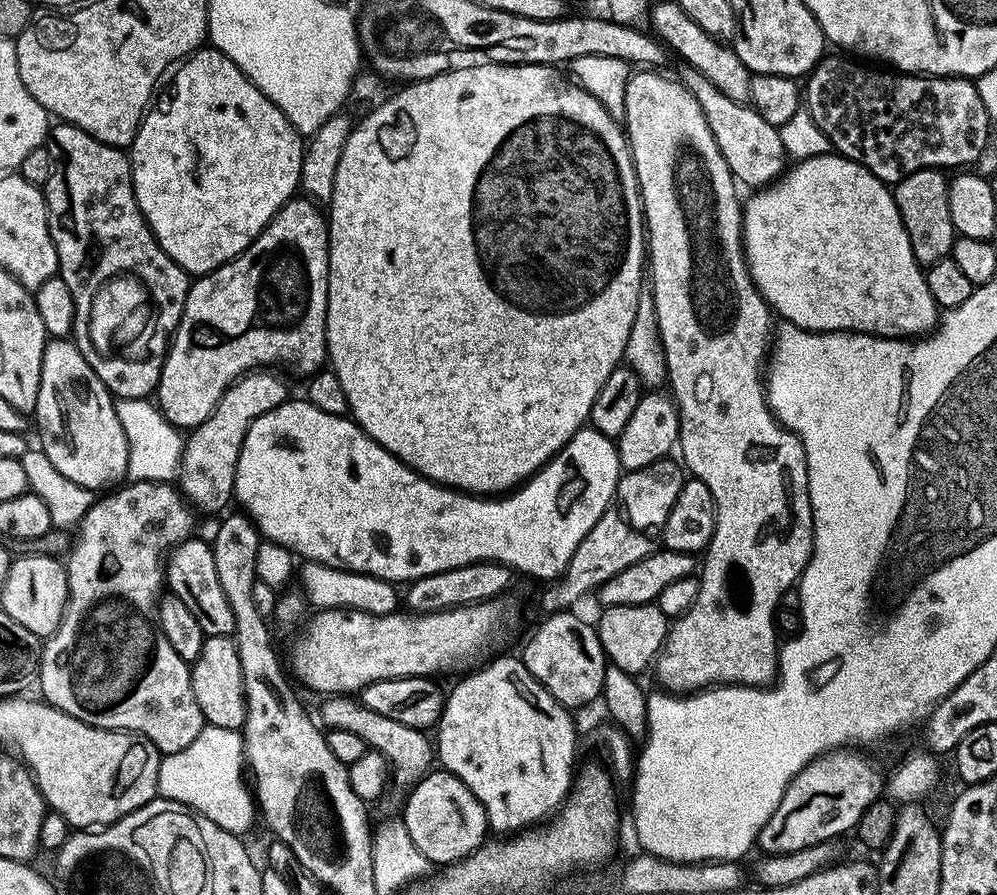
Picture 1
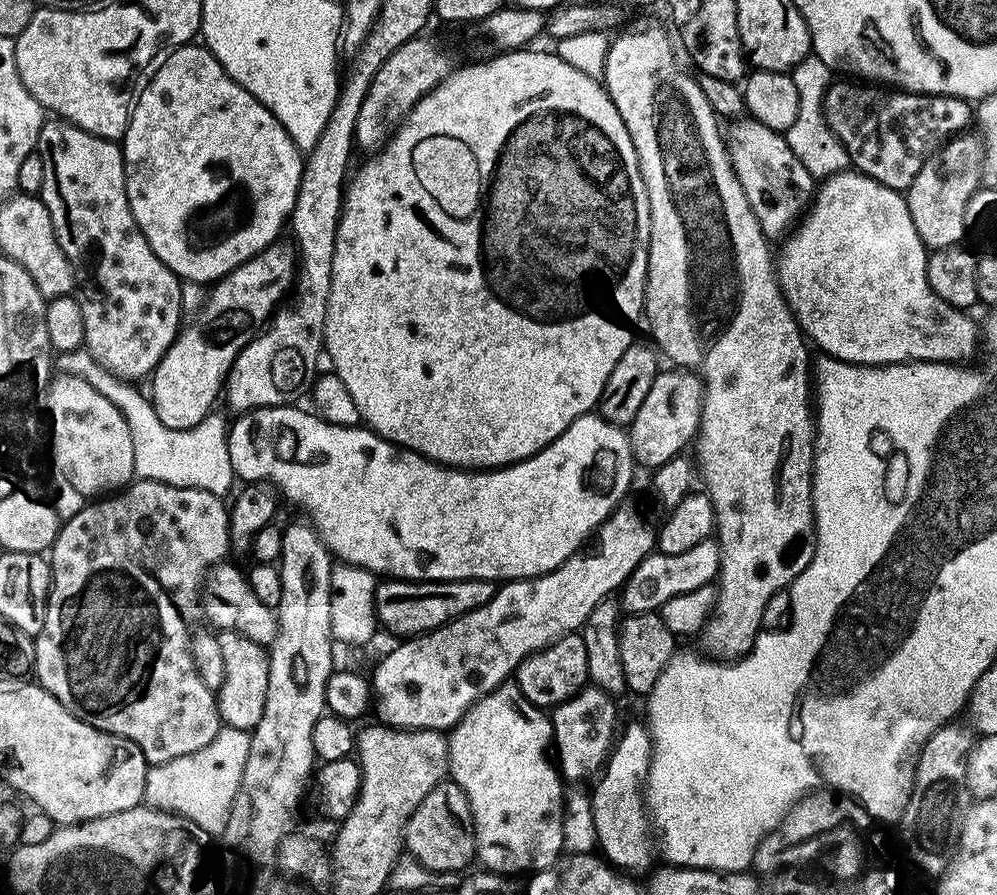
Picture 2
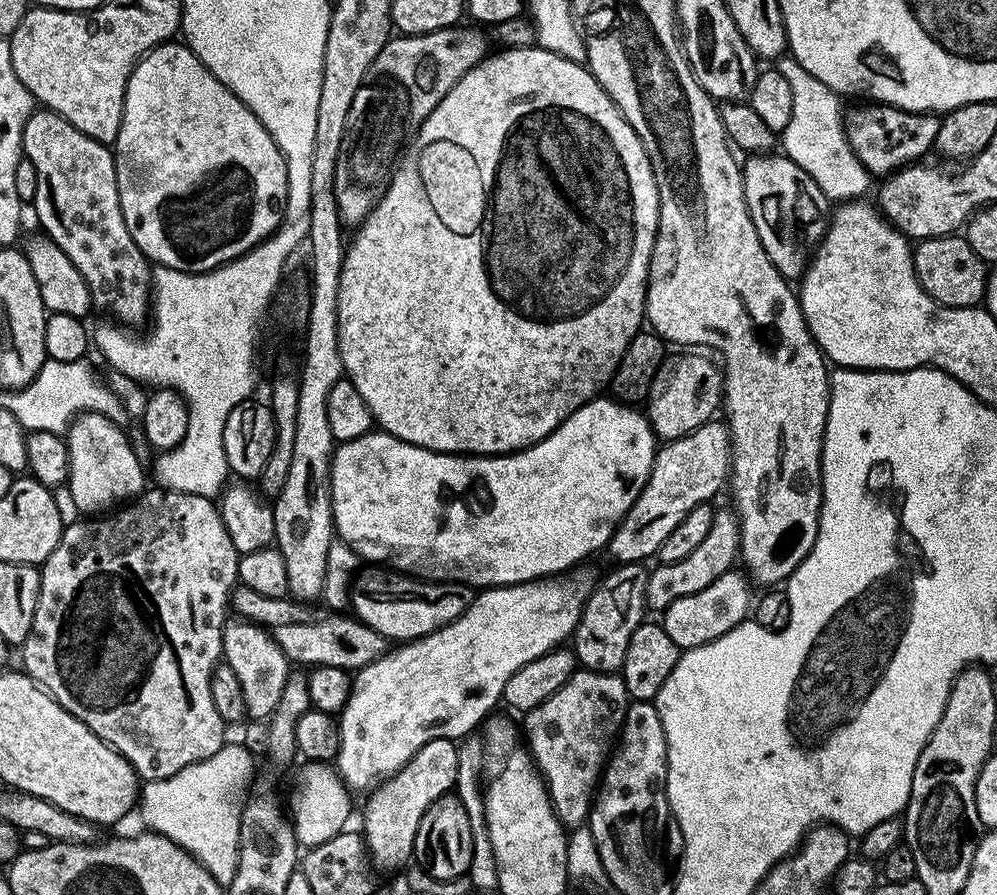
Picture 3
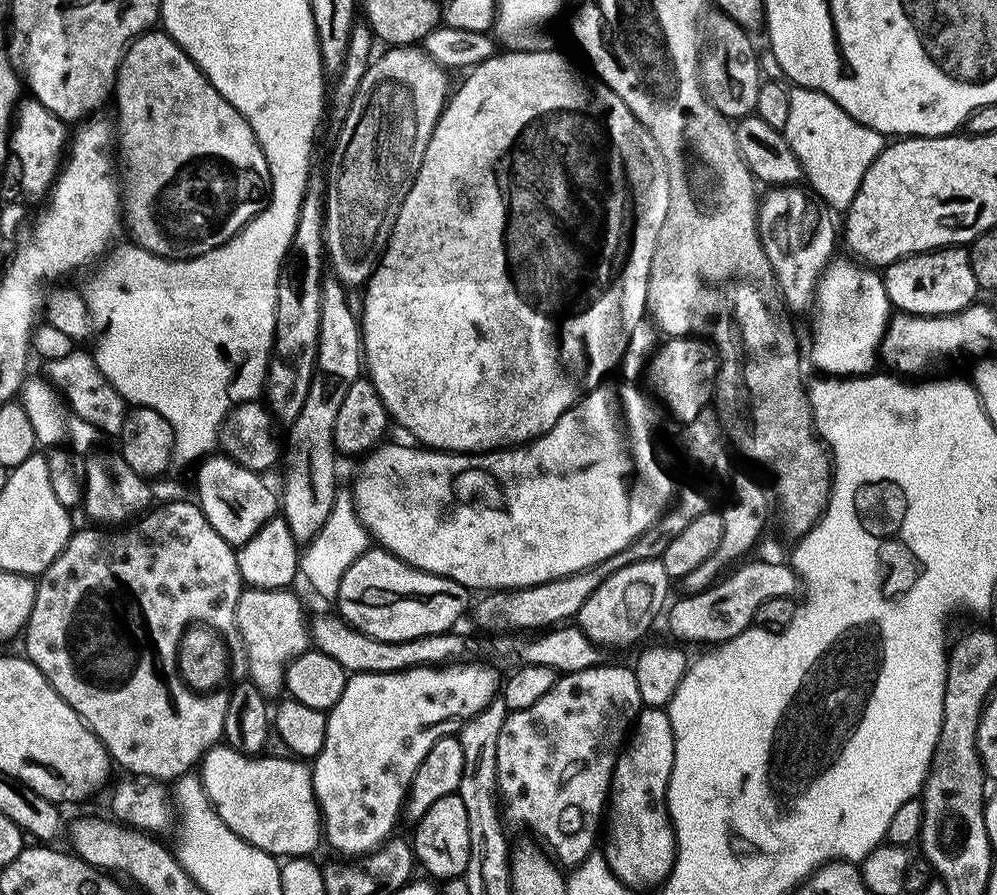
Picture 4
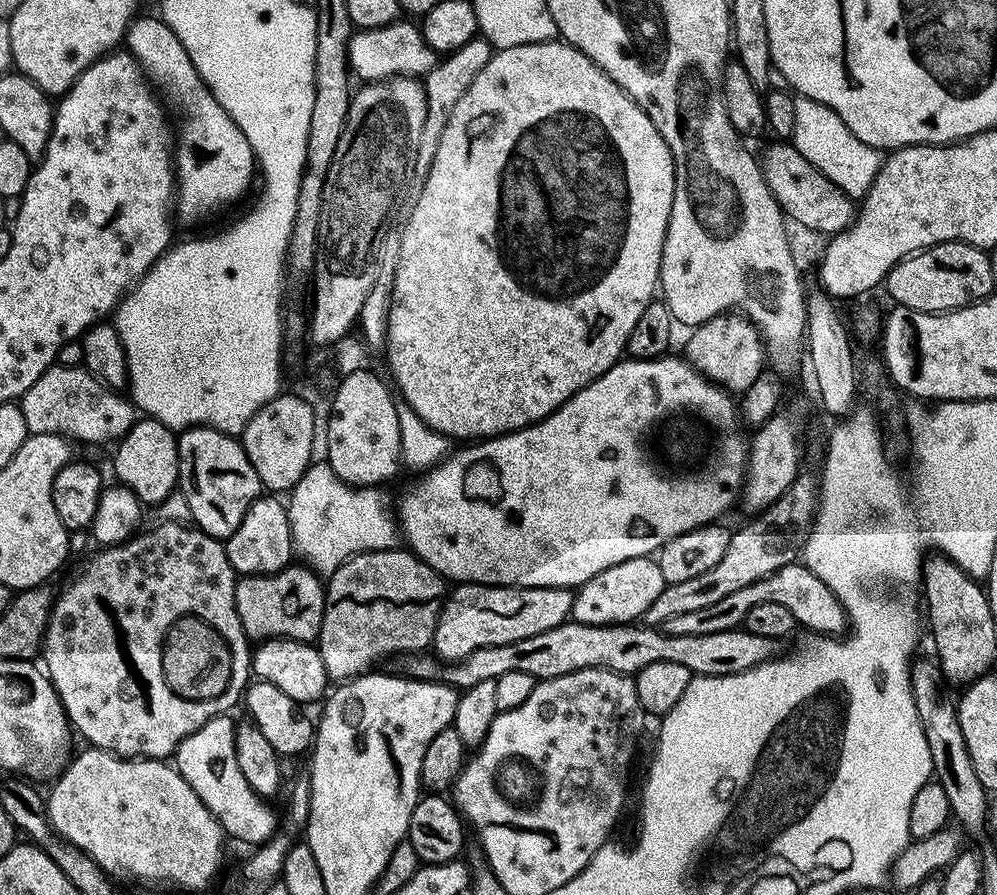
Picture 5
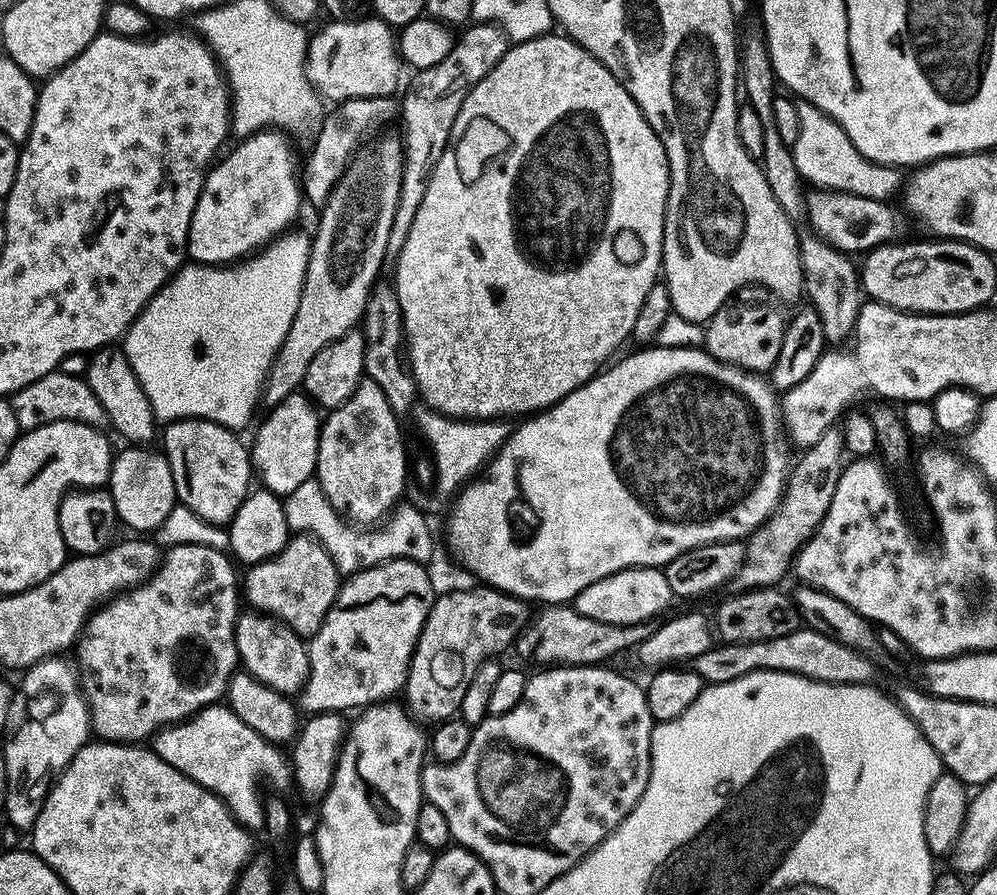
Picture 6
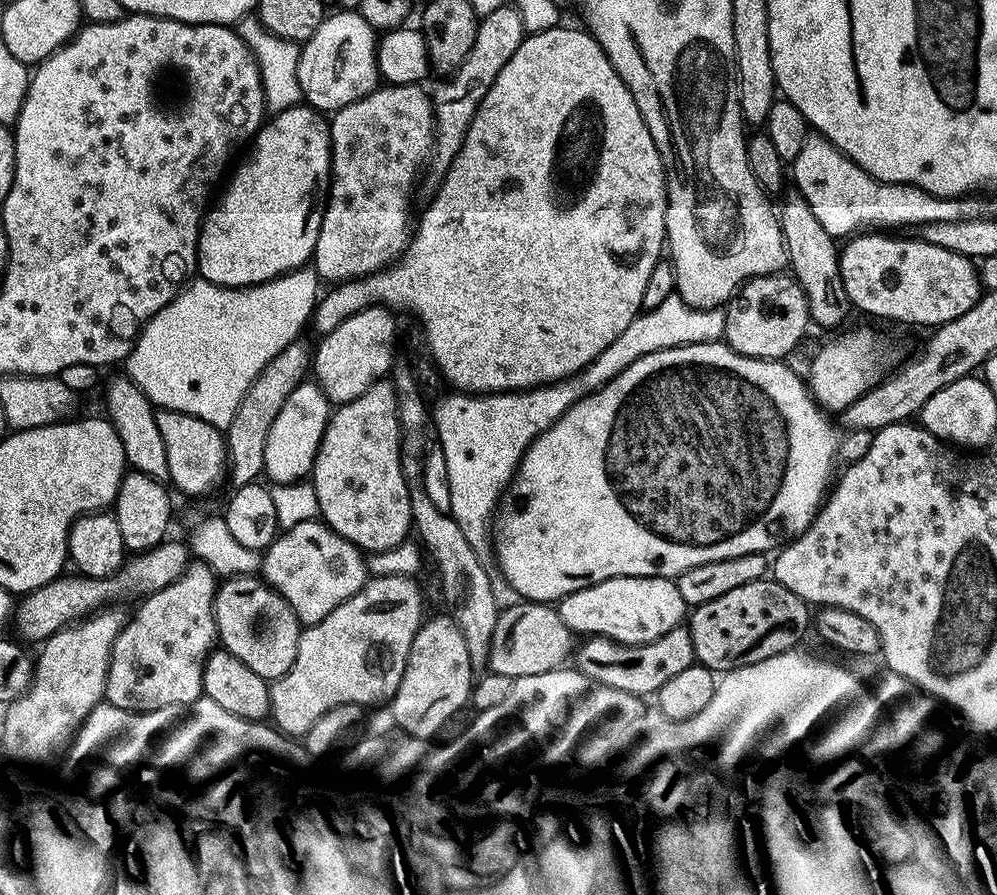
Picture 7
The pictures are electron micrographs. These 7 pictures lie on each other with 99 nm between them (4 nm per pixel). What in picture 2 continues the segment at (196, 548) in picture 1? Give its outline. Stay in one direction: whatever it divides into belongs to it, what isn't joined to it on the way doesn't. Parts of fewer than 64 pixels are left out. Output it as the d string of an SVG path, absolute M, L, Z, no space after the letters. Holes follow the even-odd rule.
M229 562L213 564L207 569L202 581L202 616L209 620L213 629L220 632L237 632L242 638L261 646L270 646L276 641L280 627L273 608L266 606L250 590L250 582L243 571L239 572Z

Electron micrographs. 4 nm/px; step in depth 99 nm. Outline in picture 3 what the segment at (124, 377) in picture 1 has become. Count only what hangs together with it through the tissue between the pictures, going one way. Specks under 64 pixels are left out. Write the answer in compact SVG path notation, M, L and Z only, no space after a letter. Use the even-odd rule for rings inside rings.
M47 110L33 111L32 117L26 122L24 133L22 134L22 142L24 143L24 156L32 163L32 168L36 171L36 216L40 219L43 235L49 236L54 243L62 250L62 254L66 254L70 258L70 262L74 262L74 266L78 270L78 274L82 274L82 278L86 282L86 286L90 290L93 301L100 302L105 300L106 303L112 304L112 312L117 321L124 326L133 326L132 324L140 324L149 319L150 301L152 299L152 274L153 265L147 256L142 254L142 250L138 250L138 246L134 242L134 238L130 238L130 230L126 230L126 218L122 218L122 206L118 202L118 178L116 177L116 158L113 149L109 145L100 143L99 140L90 138L82 130L78 130L66 118L62 118L56 112Z

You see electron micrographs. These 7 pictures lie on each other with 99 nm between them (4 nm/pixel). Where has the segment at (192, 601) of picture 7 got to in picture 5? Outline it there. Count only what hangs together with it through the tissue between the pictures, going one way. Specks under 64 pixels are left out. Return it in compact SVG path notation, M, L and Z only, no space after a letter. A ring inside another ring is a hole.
M156 522L149 532L140 530L135 535L129 537L128 540L122 541L120 544L110 544L101 547L100 552L93 551L87 557L88 561L80 568L80 573L65 586L61 592L55 593L52 601L52 613L48 615L48 625L44 631L44 642L42 645L42 657L44 656L44 664L42 663L43 671L51 680L54 690L58 694L58 698L62 702L65 714L68 715L69 725L77 733L80 732L88 739L87 743L93 748L101 748L107 752L112 752L121 758L143 758L146 760L164 760L171 757L175 753L179 744L185 740L190 734L194 734L194 730L198 730L202 726L206 726L206 722L210 722L216 716L223 716L231 713L232 707L235 704L241 703L242 697L250 683L250 669L252 666L252 652L250 651L250 641L248 635L244 633L242 622L238 618L238 610L234 602L234 590L236 589L236 581L238 574L230 566L228 555L224 549L224 544L216 540L213 536L207 536L205 532L200 531L195 526L189 526L187 523L171 523L171 522ZM182 610L196 610L198 614L202 614L204 618L212 620L216 624L216 628L220 628L224 632L224 636L228 636L228 642L232 646L234 652L234 672L230 676L232 688L220 696L216 702L208 702L206 698L202 698L200 694L192 694L190 690L186 694L180 694L172 688L168 676L166 676L166 666L164 666L164 658L166 658L166 624Z

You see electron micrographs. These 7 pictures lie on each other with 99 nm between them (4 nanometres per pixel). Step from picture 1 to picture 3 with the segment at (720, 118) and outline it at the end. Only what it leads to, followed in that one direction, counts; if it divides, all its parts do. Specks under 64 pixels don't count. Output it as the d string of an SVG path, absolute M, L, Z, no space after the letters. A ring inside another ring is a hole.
M752 154L746 160L742 164L744 197L754 230L758 230L758 242L762 242L762 250L766 250L770 262L774 262L785 280L799 281L828 231L829 198L822 194L818 182L789 156Z

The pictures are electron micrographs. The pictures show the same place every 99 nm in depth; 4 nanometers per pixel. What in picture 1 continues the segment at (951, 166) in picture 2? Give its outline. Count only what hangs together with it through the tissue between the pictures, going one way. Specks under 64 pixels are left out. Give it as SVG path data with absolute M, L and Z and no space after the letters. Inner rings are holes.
M924 168L902 179L892 190L899 216L906 226L911 250L921 267L947 259L951 253L956 231L950 221L947 175L939 169Z

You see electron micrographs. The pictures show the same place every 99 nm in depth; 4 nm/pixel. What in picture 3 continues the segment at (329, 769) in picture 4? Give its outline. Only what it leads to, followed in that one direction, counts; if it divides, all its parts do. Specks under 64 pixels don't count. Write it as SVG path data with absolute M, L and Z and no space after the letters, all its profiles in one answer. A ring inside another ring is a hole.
M577 566L563 574L550 576L543 580L527 580L525 584L505 584L503 588L485 588L477 591L472 597L472 605L461 616L454 618L454 622L434 630L429 636L401 643L399 646L385 652L383 656L379 656L374 662L370 662L365 668L359 669L352 680L352 690L348 693L348 700L344 703L344 708L338 713L340 749L336 754L334 767L340 773L340 779L343 780L345 786L353 793L367 793L381 780L393 776L406 762L410 762L410 758L414 758L414 754L418 754L418 750L422 750L422 746L426 746L426 742L438 738L459 741L461 738L475 733L485 723L489 713L495 709L492 707L496 703L498 705L501 703L506 682L510 682L510 678L514 673L522 670L522 666L526 666L526 662L534 662L534 658L542 658L542 654L561 647L575 632L584 609L584 603L590 598L593 588L598 583L598 576L595 576L590 569L584 567L588 566Z

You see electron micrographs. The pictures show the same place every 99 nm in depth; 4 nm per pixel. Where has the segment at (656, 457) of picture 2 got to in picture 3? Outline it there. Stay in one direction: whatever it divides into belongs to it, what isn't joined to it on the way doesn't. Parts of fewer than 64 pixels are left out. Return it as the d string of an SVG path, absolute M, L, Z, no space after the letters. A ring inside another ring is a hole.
M692 350L685 352L688 352L685 356L669 355L664 359L658 374L654 374L654 382L648 391L648 423L651 424L653 433L664 442L690 434L698 426L713 419L722 408L724 374L721 365L717 361L715 364L711 355L697 354Z

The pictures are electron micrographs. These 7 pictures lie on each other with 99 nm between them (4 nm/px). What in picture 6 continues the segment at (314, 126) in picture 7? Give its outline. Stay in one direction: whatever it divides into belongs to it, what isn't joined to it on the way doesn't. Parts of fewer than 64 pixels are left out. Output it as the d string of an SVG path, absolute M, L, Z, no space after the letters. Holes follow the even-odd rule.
M261 130L259 132L254 132L251 136L243 137L243 139L239 141L240 145L238 145L224 161L221 159L219 163L209 171L208 175L204 178L202 194L198 198L198 206L194 206L194 218L190 218L190 234L188 235L188 251L186 253L189 261L198 264L207 264L209 266L231 266L261 251L264 245L271 244L277 236L289 231L289 229L295 225L292 223L295 222L296 215L300 212L300 200L302 201L302 180L298 175L298 160L296 164L296 156L292 153L291 142L293 143L293 141L280 130Z

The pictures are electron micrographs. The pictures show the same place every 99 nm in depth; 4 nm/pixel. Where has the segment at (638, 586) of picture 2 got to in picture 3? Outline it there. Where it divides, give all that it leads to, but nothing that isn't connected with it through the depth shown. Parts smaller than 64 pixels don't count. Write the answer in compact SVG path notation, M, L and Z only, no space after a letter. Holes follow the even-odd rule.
M717 507L714 511L714 526L710 526L710 534L692 551L687 558L669 564L657 563L648 574L646 584L646 602L651 611L663 613L670 602L678 602L678 598L686 598L689 594L698 594L698 590L706 590L710 582L718 582L722 574L733 571L740 555L740 520L731 507Z

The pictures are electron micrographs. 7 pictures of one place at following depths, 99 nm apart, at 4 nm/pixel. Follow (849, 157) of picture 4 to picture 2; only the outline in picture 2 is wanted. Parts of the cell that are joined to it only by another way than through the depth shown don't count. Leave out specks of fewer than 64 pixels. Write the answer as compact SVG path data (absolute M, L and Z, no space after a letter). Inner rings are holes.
M809 54L802 62L798 62L798 66L792 69L790 75L794 78L794 86L798 86L798 119L786 133L790 150L794 150L794 158L798 158L798 162L802 162L802 166L806 166L806 170L810 170L814 178L827 178L849 171L848 152L830 130L824 117L824 95L829 84L833 83L833 69L828 68L822 58Z

